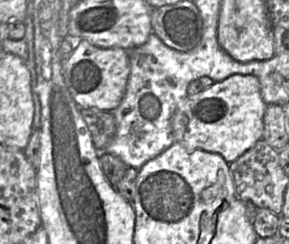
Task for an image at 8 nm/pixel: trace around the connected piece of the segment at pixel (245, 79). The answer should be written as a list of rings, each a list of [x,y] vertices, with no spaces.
[[[231,75],[177,105],[171,118],[174,140],[188,150],[218,153],[230,164],[262,139],[266,106],[256,76]]]

